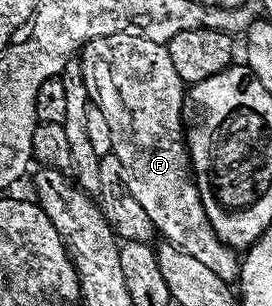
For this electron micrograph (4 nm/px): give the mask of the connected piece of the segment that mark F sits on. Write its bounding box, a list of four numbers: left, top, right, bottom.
[81,32,240,282]

